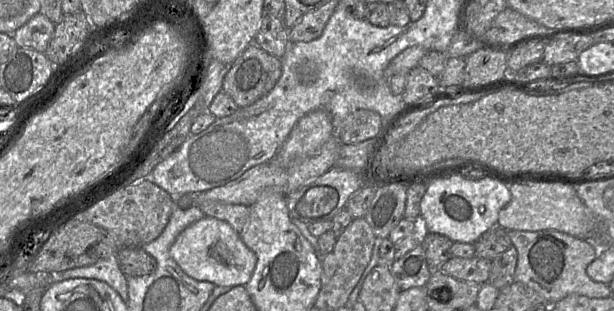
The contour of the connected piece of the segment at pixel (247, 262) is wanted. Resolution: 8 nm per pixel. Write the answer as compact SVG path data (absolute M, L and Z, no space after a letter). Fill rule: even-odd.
M209 216L183 230L171 246L170 255L188 276L222 287L245 286L257 263L256 254L244 244L241 235L229 223Z

